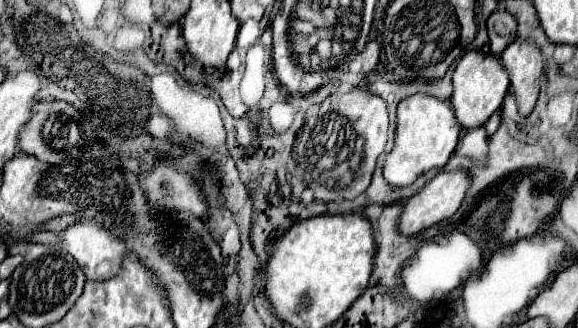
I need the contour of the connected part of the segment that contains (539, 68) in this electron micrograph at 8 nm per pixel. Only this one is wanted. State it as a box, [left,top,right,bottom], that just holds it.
[500,39,544,117]

